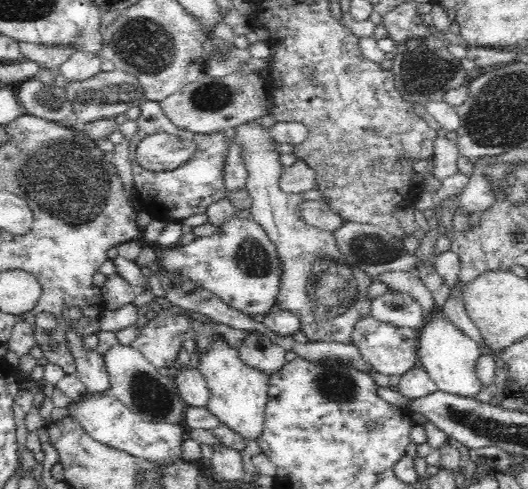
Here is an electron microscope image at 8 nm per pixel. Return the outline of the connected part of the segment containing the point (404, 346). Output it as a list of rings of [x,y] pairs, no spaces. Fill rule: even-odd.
[[[370,314],[355,323],[352,342],[373,370],[385,376],[405,374],[413,366],[417,366],[419,337],[418,331],[410,328],[399,328],[373,318]]]

